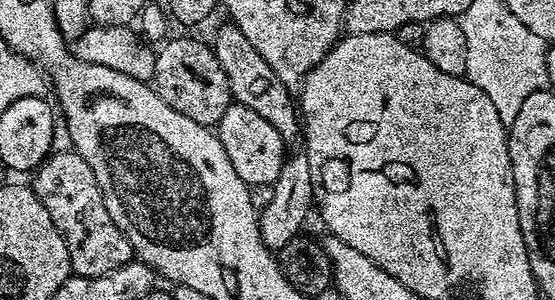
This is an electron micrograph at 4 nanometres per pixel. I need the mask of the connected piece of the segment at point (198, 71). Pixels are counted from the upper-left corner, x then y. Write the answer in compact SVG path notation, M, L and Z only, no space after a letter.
M178 37L164 44L155 52L155 73L152 88L158 97L184 117L204 126L219 123L232 102L229 82L211 46L192 37Z

